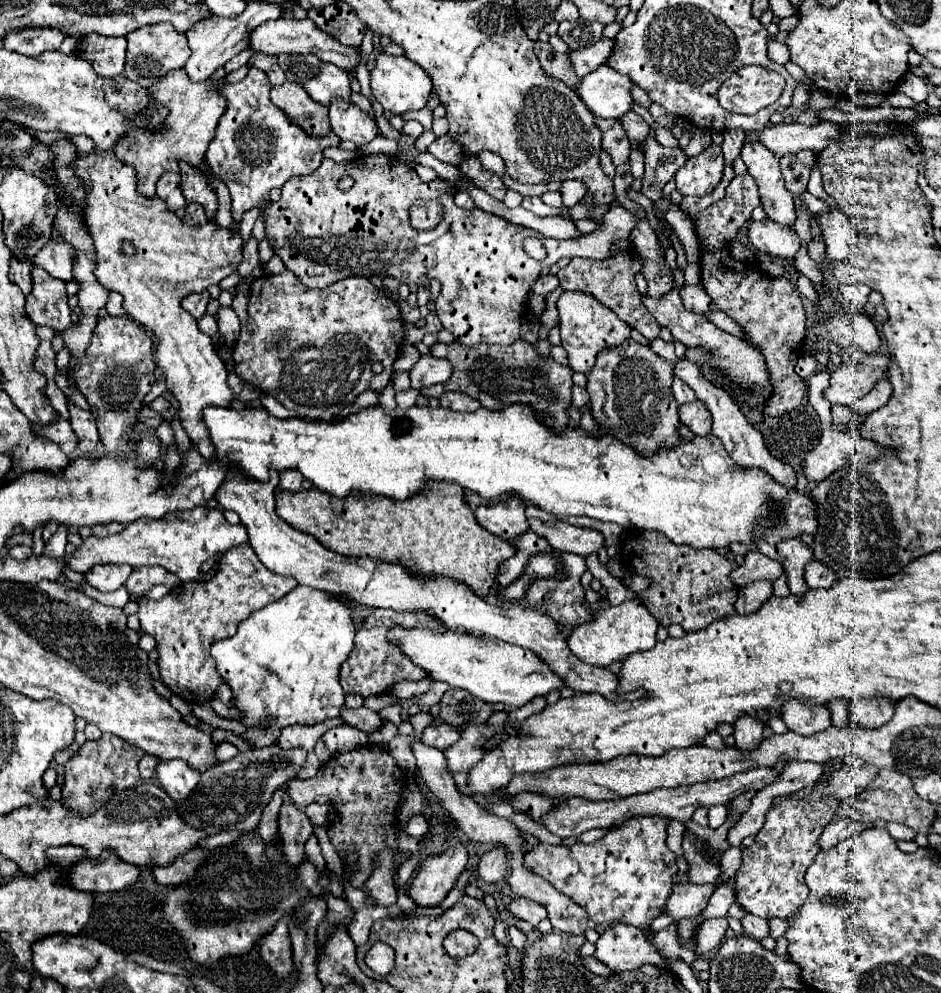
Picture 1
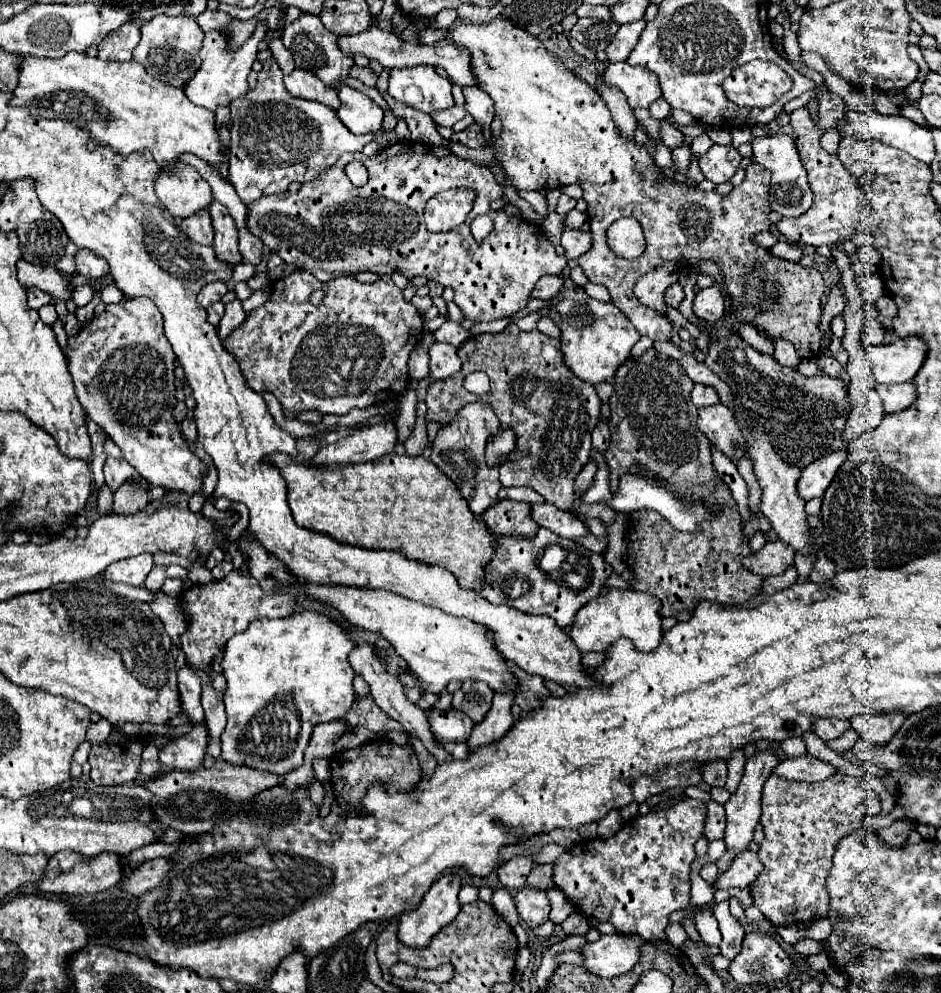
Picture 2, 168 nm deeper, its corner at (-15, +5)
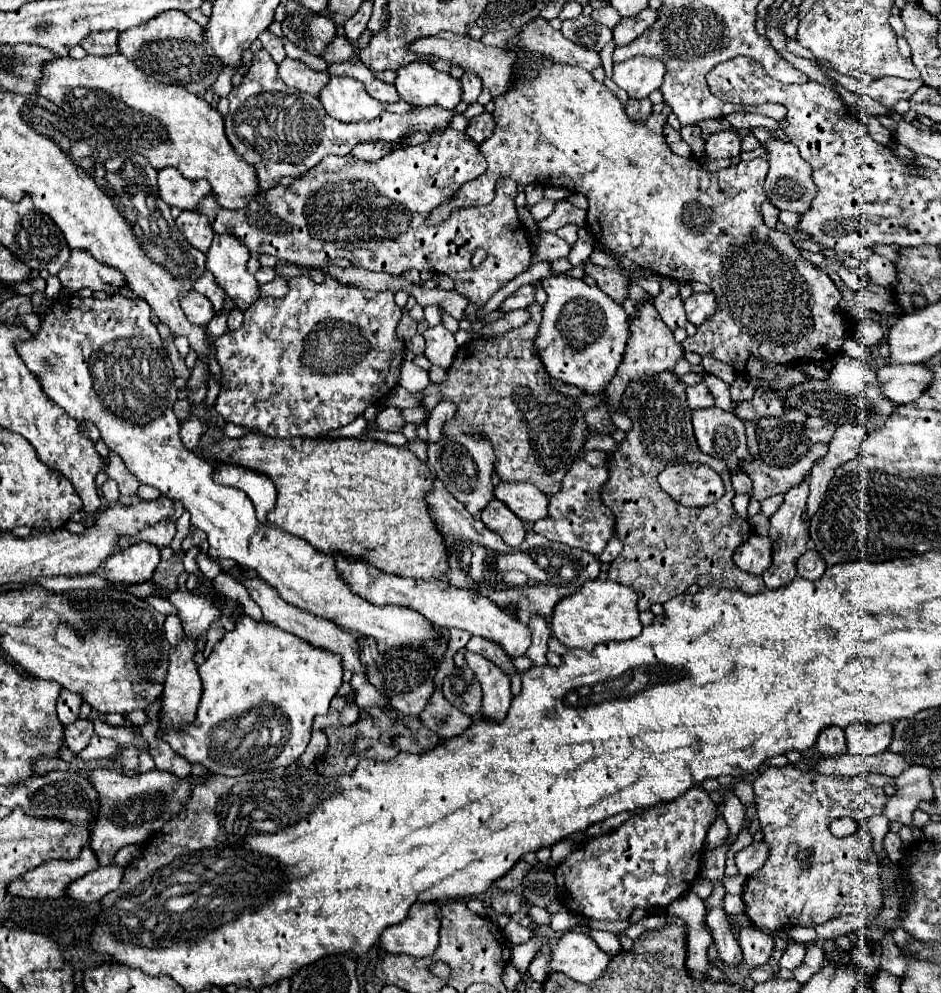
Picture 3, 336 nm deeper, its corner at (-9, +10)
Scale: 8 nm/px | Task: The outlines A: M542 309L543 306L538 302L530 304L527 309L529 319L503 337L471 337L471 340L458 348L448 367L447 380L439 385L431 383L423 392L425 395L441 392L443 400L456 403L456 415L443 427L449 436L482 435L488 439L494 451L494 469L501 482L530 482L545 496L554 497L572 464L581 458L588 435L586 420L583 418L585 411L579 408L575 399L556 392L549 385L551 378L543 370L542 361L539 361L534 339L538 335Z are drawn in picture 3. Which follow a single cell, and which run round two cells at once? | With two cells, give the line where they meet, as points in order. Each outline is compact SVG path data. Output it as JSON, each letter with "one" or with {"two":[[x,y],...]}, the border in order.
{"A":"one"}

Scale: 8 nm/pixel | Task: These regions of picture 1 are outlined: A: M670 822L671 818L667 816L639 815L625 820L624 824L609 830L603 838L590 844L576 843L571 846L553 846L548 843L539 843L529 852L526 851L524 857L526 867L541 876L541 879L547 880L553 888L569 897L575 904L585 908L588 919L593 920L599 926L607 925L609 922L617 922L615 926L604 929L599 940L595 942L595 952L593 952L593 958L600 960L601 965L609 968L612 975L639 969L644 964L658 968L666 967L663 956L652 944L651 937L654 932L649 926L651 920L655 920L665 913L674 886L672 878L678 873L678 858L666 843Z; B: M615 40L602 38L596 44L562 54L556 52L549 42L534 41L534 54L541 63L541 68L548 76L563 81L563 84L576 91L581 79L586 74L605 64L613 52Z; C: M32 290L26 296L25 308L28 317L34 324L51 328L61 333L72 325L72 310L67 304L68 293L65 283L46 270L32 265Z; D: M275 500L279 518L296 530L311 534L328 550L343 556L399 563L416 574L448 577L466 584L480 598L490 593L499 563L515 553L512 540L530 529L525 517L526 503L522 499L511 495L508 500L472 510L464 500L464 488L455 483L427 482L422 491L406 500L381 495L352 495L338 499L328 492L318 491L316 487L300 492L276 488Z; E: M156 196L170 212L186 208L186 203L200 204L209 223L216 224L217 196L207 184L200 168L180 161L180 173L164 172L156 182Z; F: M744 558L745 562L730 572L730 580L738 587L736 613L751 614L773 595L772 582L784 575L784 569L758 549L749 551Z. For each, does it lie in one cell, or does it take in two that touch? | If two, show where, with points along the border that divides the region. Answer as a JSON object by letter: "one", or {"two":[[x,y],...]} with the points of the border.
{"A":{"two":[[617,923],[624,922],[634,925],[645,936],[650,938]]},"B":{"two":[[568,54],[571,67],[582,78]]},"C":"one","D":{"two":[[473,510],[474,518],[483,527],[495,535],[511,541]]},"E":{"two":[[180,173],[180,189],[186,202]]},"F":{"two":[[771,582],[768,579],[757,579],[738,589]]}}

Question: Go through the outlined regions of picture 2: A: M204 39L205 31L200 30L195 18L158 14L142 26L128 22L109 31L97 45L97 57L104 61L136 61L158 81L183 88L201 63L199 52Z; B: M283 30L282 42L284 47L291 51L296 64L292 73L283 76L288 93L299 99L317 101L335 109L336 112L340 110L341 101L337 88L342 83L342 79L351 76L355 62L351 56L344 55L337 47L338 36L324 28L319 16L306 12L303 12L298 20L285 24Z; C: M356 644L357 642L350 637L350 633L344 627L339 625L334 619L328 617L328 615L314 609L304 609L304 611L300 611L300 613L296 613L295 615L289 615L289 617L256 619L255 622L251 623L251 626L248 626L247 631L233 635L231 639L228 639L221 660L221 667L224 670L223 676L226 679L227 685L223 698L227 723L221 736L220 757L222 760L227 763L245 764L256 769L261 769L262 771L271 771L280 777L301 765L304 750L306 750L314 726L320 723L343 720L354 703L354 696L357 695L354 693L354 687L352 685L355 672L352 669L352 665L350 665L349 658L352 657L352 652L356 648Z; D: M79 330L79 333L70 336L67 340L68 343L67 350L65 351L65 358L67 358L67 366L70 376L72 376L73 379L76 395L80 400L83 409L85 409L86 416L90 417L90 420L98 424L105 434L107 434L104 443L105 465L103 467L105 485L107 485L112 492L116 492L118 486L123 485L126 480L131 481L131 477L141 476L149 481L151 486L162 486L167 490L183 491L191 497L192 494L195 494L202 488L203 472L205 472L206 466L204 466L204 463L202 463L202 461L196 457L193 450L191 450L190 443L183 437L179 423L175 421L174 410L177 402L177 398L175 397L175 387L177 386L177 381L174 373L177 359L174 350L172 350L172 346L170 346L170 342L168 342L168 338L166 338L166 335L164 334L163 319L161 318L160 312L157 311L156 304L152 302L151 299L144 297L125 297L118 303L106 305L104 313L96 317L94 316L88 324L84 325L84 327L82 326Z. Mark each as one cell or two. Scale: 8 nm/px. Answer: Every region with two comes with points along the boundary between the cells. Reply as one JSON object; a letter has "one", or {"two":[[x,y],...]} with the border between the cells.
{"A":{"two":[[140,26],[139,41],[132,52],[133,59]]},"B":{"two":[[296,68],[307,70],[315,74],[328,86],[336,88]]},"C":"one","D":{"two":[[108,435],[122,455],[137,475]]}}

